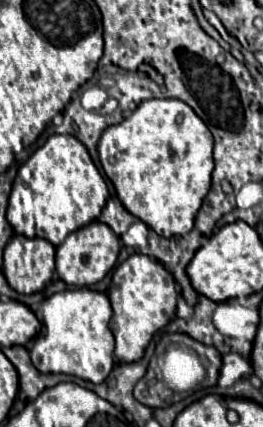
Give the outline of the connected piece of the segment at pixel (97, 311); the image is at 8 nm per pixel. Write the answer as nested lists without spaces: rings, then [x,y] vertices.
[[[72,289],[48,297],[40,307],[42,331],[30,347],[30,359],[40,373],[66,373],[90,383],[104,383],[114,367],[114,335],[108,327],[112,317],[104,293]]]

